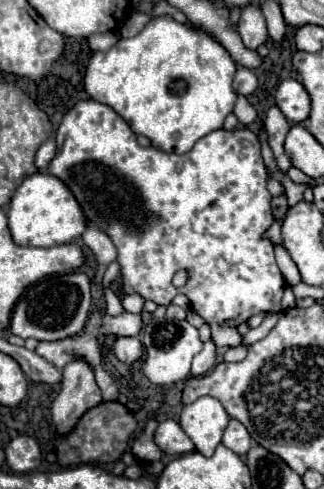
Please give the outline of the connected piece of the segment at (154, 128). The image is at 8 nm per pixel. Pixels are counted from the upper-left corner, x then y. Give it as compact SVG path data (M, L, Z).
M157 16L137 36L121 38L109 52L95 52L87 64L83 86L93 100L109 104L135 134L147 136L155 148L185 154L199 138L221 128L225 116L233 110L237 100L231 88L235 70L229 52L207 32L179 24L171 16Z

